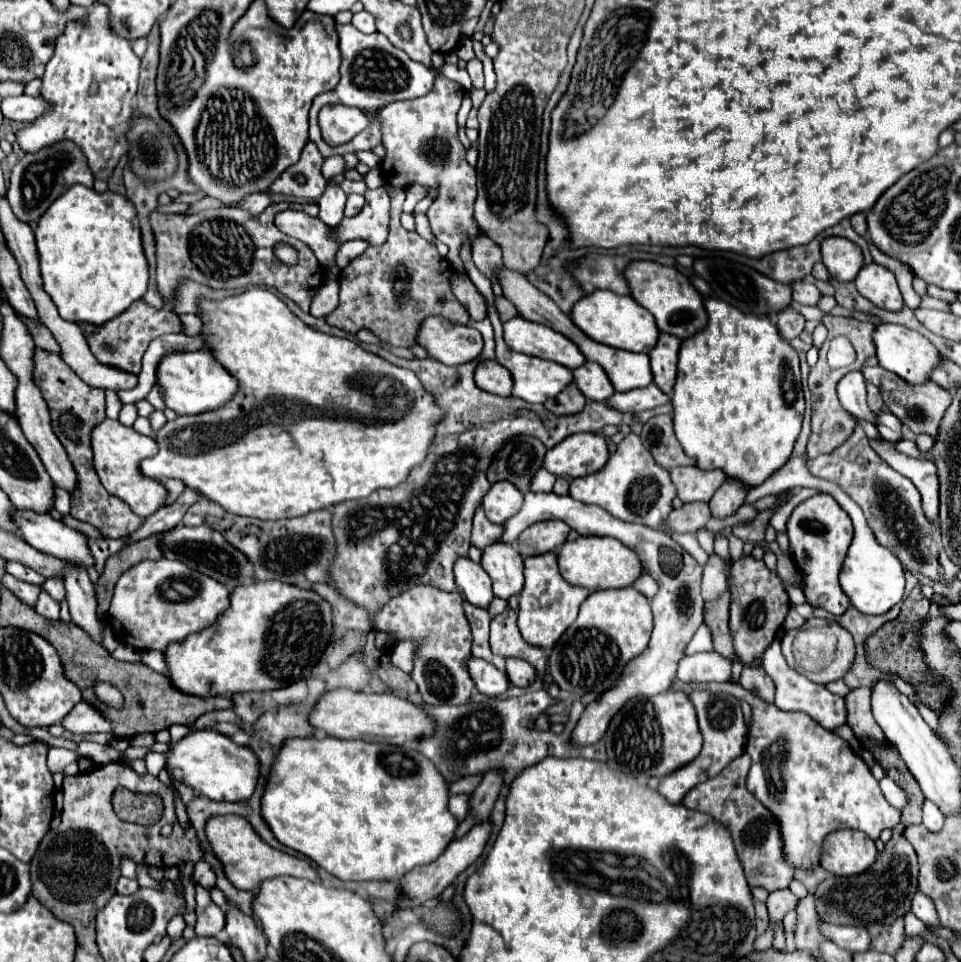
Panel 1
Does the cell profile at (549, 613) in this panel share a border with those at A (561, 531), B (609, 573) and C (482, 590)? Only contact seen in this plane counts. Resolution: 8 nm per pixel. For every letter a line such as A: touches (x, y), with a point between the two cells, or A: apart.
A: touches (540, 554)
B: touches (565, 579)
C: apart

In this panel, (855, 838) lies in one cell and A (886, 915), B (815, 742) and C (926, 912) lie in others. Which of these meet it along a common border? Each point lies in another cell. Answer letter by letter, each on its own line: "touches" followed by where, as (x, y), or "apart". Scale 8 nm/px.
A: touches (856, 874)
B: touches (841, 829)
C: apart

